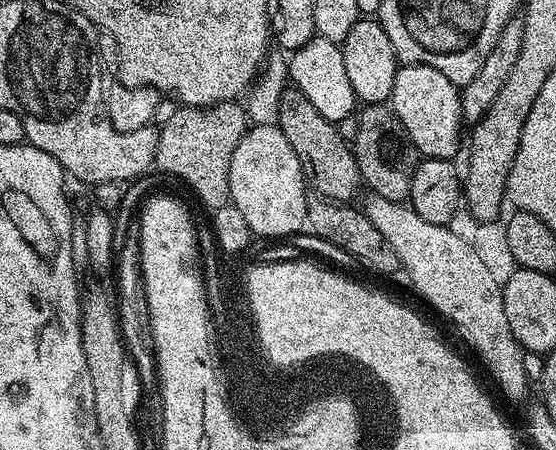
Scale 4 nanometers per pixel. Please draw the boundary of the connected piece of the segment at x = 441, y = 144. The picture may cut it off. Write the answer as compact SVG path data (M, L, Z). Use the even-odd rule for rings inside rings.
M402 64L395 75L391 108L422 158L456 158L463 130L461 94L458 86L453 85L443 71L430 65Z

